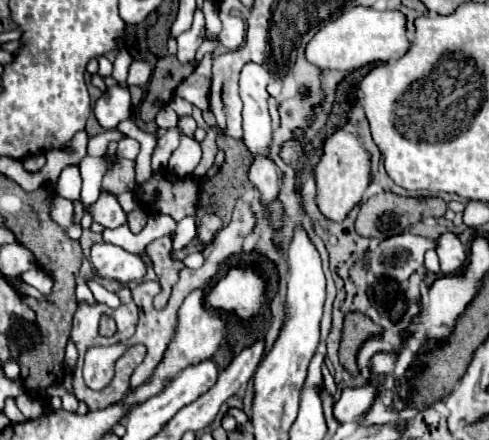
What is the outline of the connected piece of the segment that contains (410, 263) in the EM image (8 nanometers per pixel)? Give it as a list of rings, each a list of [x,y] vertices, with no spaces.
[[[404,233],[404,235],[396,235],[396,237],[382,241],[374,253],[368,253],[368,263],[378,277],[388,275],[388,277],[402,283],[402,281],[408,281],[408,277],[424,265],[424,253],[428,249],[436,249],[434,239],[424,239],[424,237],[418,237],[412,233]]]

